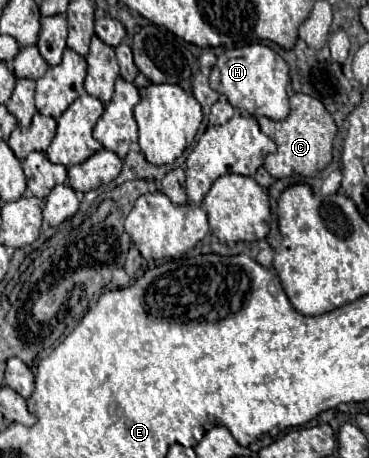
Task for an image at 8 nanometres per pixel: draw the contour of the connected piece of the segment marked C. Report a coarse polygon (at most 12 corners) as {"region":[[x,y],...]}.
{"region":[[290,98],[282,122],[258,118],[278,146],[272,178],[318,176],[337,126],[318,98]]}

